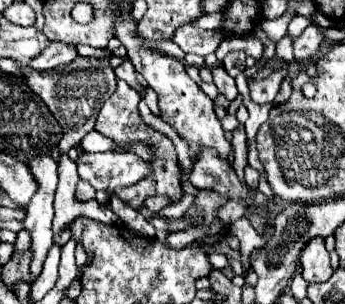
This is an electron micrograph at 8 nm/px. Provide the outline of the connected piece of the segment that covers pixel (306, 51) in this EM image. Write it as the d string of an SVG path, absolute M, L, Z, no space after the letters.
M309 25L295 41L293 41L293 49L295 49L295 59L297 61L307 61L315 55L315 51L319 49L323 37L319 33L317 27Z

